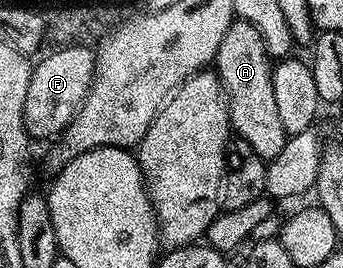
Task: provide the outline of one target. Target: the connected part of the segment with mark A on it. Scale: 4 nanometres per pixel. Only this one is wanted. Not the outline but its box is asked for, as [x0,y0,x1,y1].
[213,18,289,162]

